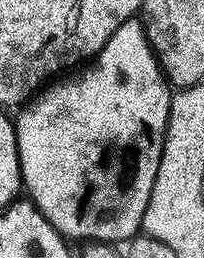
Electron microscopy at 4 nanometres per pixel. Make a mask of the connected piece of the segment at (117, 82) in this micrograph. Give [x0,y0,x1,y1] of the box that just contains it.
[16,18,172,241]

